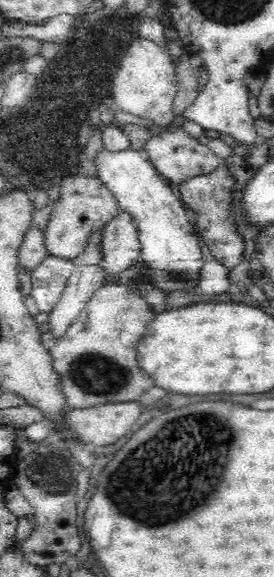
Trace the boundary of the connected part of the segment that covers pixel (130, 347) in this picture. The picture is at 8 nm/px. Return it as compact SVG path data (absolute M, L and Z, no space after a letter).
M109 277L101 288L89 298L85 309L75 319L66 333L57 338L51 349L50 358L57 375L61 375L62 394L66 397L69 409L81 410L92 406L108 405L111 403L139 401L153 382L145 378L145 372L138 366L137 342L145 334L146 326L157 318L159 309L154 308L145 298L129 285L114 284Z

